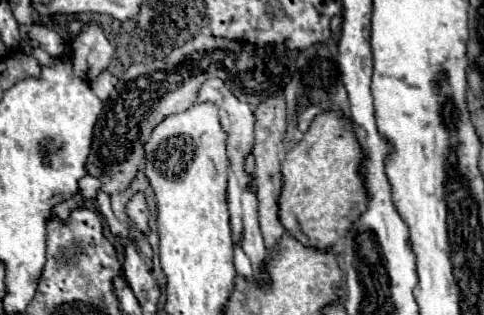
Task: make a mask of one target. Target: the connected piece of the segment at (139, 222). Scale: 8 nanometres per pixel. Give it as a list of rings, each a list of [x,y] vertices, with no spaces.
[[[137,193],[131,197],[131,201],[127,203],[127,213],[129,213],[135,229],[139,229],[141,233],[149,231],[149,211],[147,211],[143,193]]]

